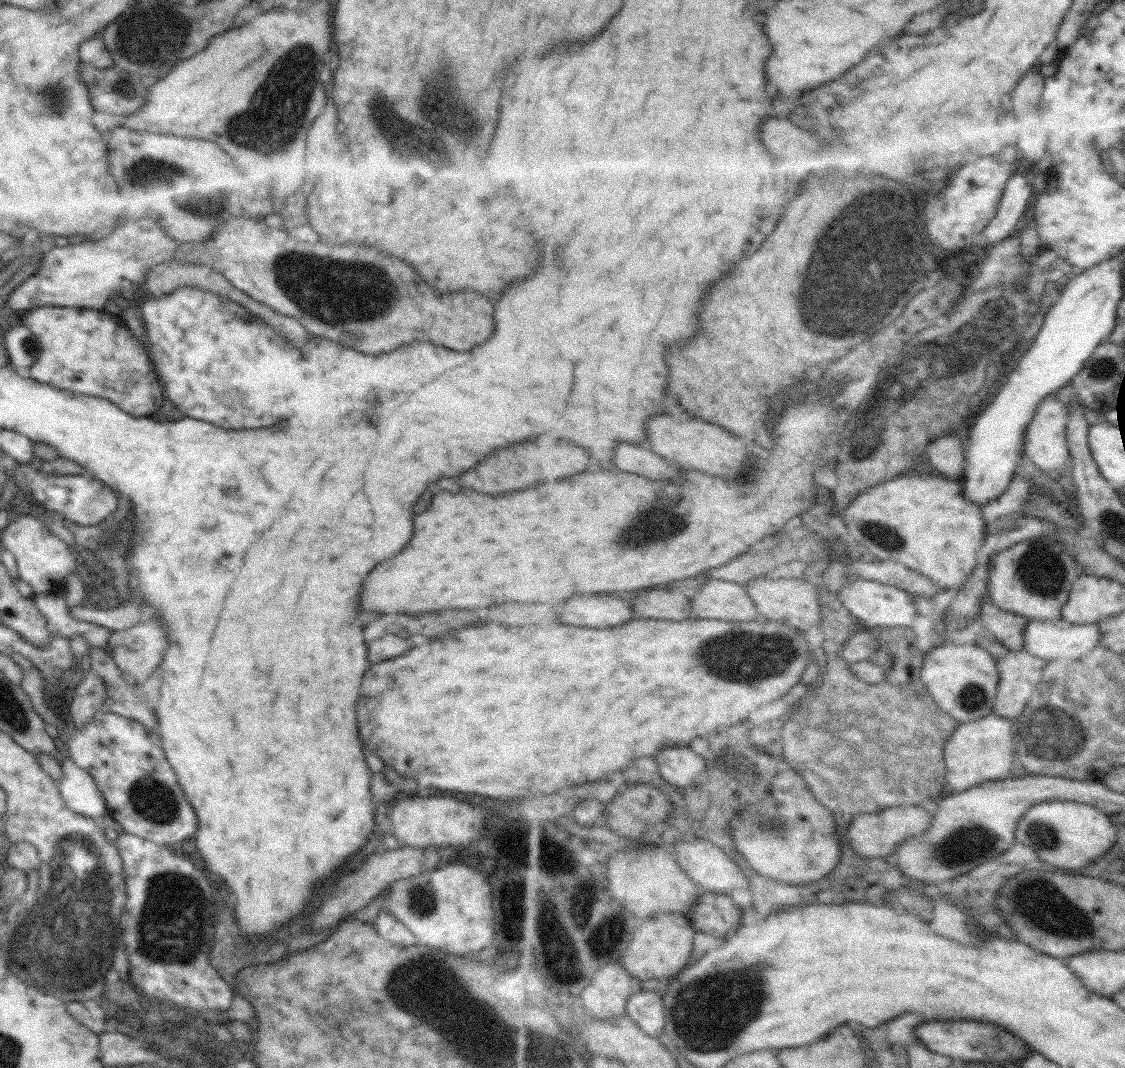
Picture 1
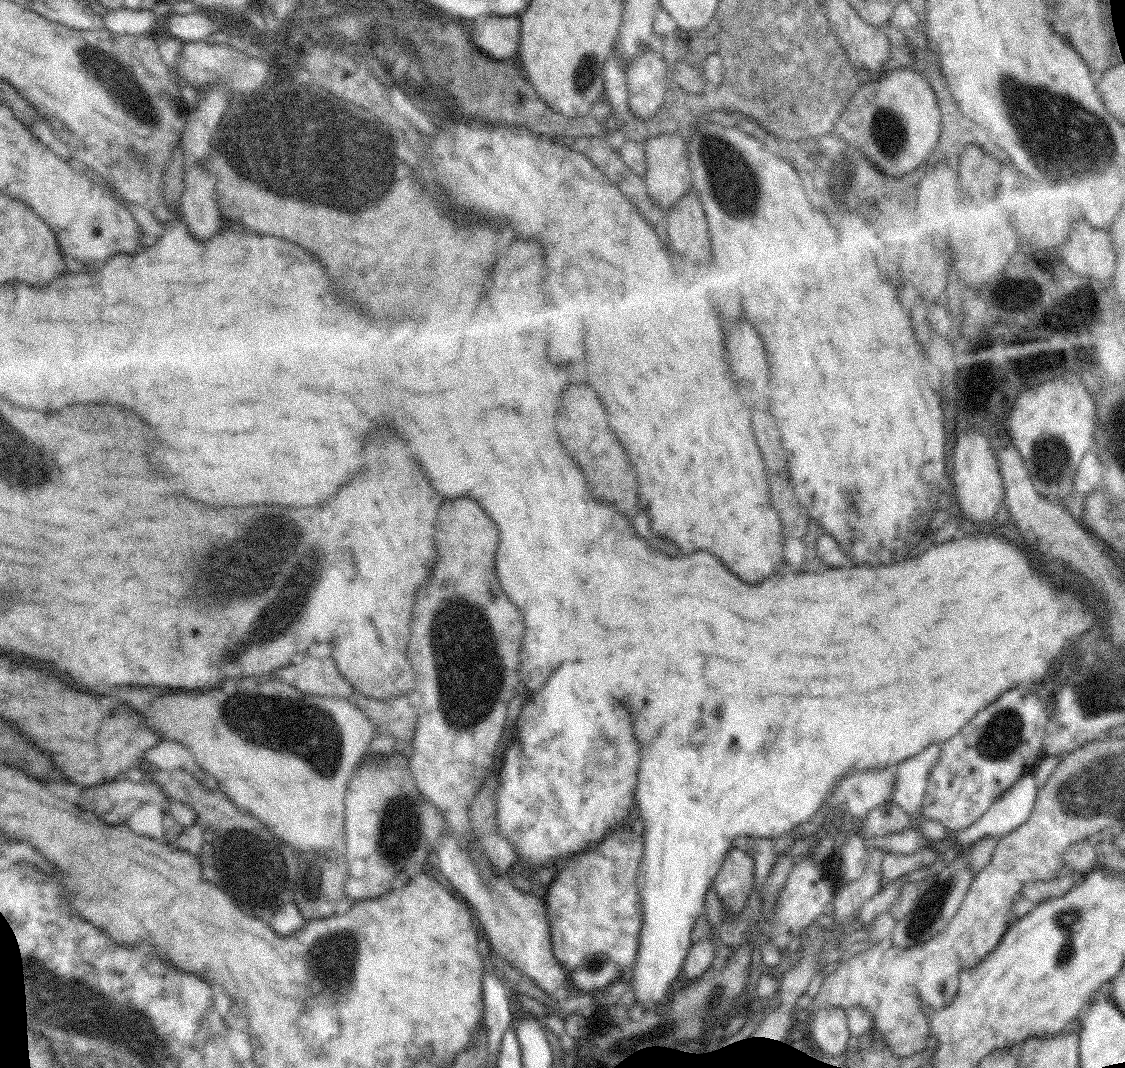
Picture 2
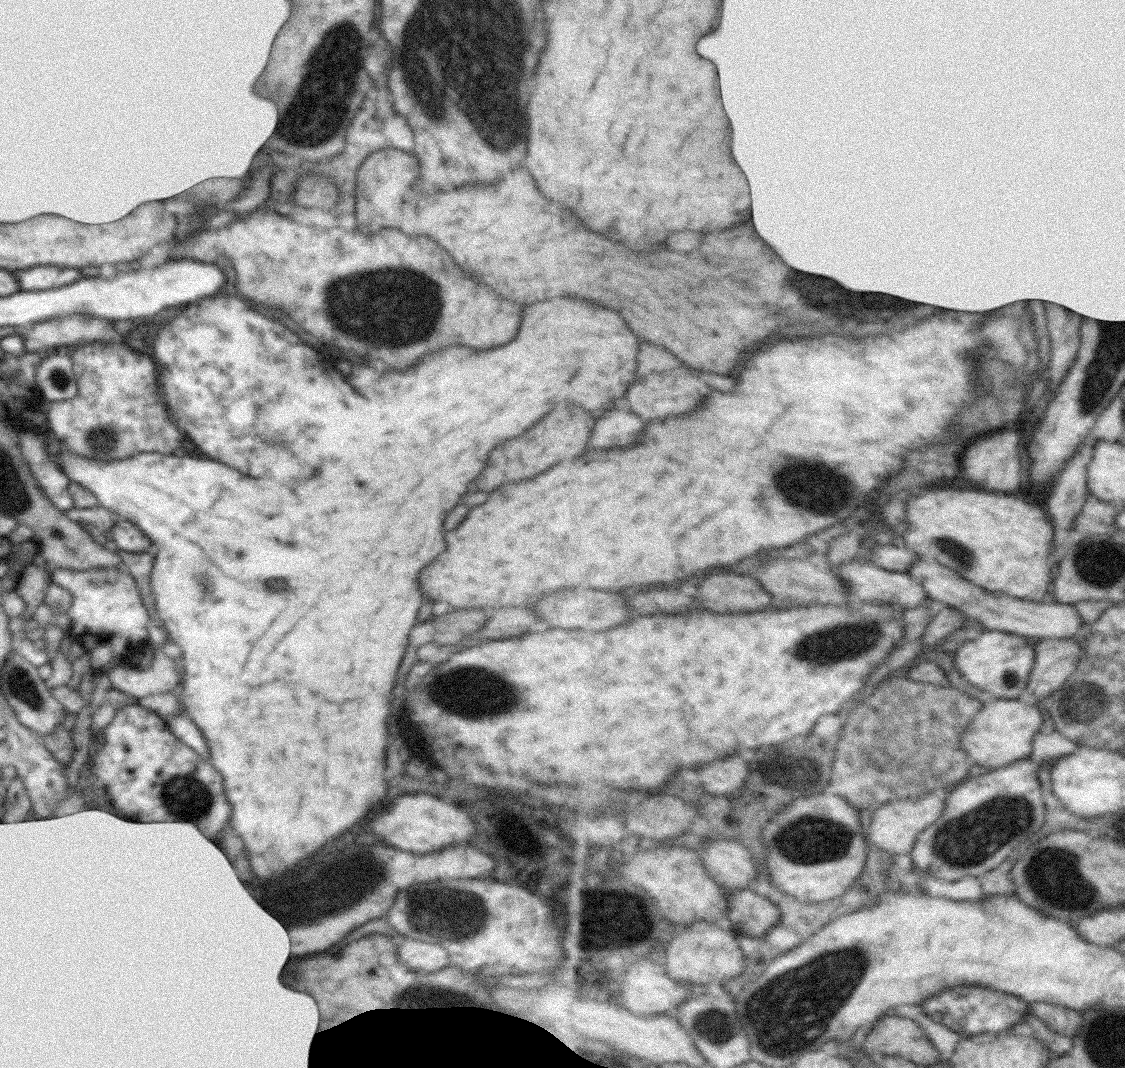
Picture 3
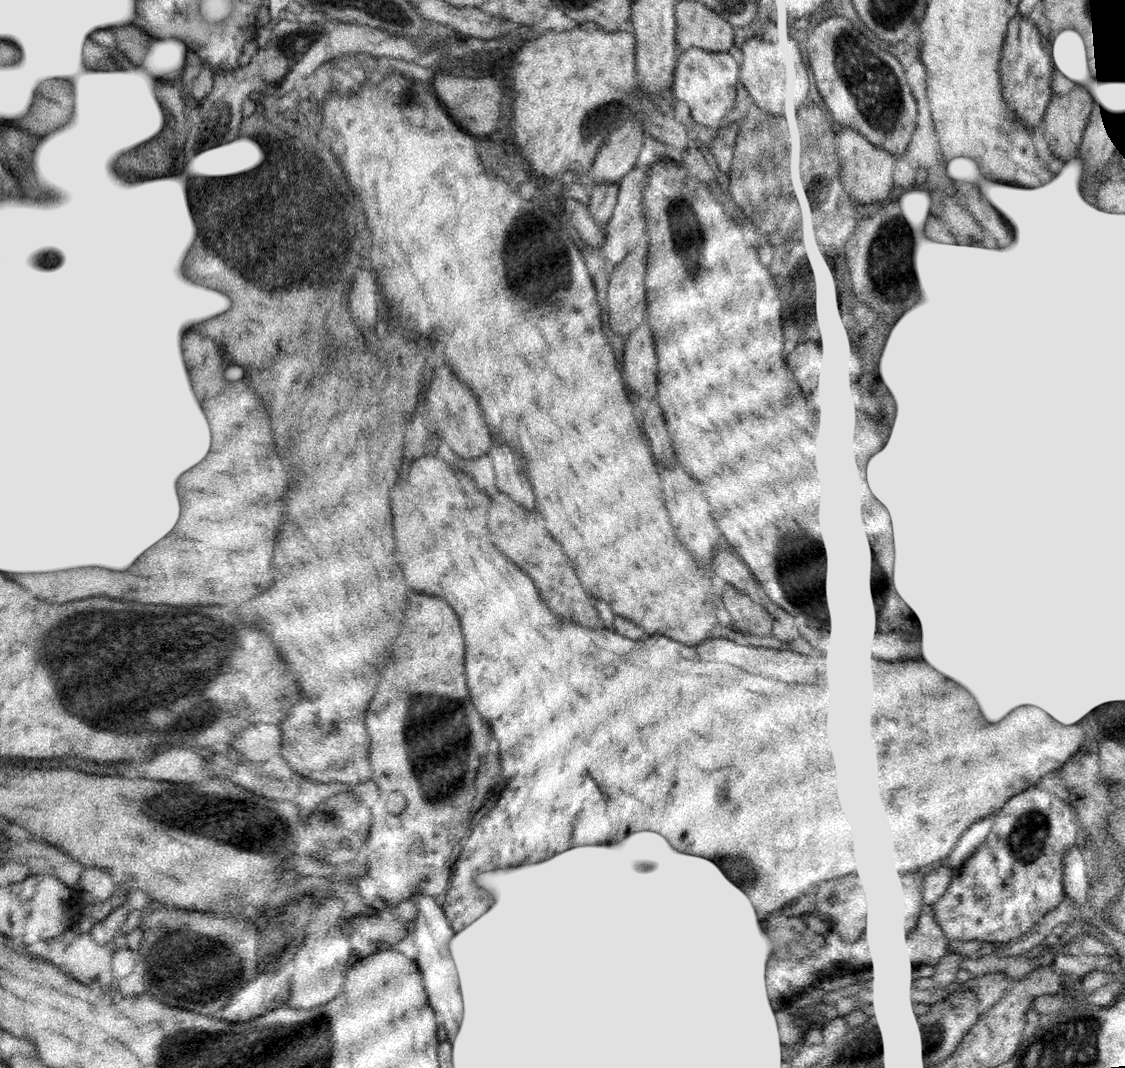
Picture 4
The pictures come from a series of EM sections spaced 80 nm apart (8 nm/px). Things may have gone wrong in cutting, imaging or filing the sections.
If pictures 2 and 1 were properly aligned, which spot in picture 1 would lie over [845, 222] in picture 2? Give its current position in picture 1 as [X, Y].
[692, 752]

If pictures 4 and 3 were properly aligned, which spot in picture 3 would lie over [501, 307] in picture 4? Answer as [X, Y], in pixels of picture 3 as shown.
[761, 445]

